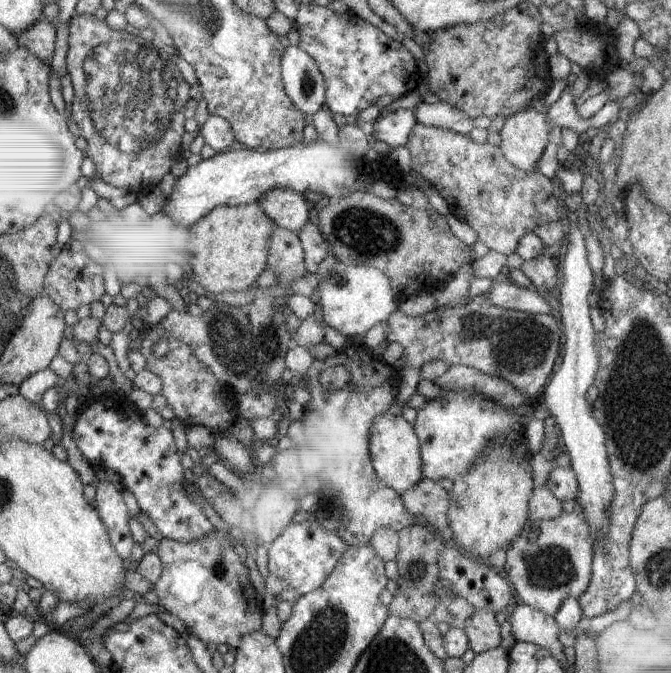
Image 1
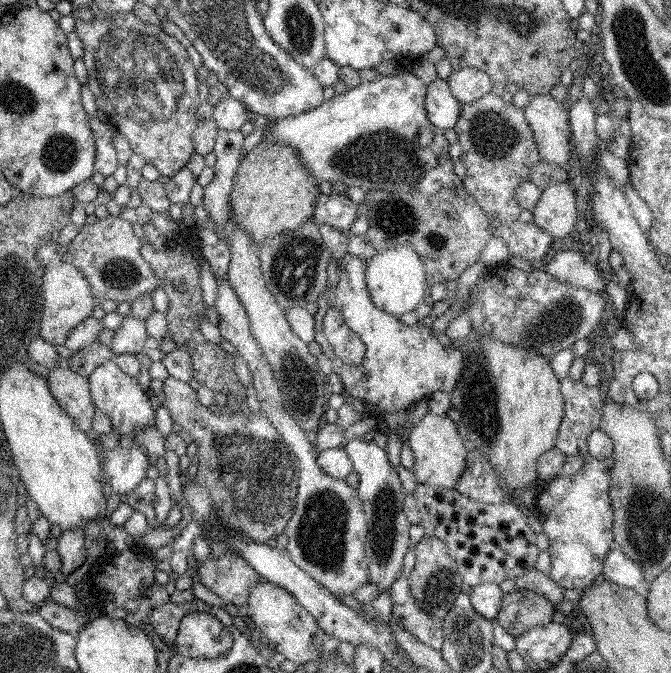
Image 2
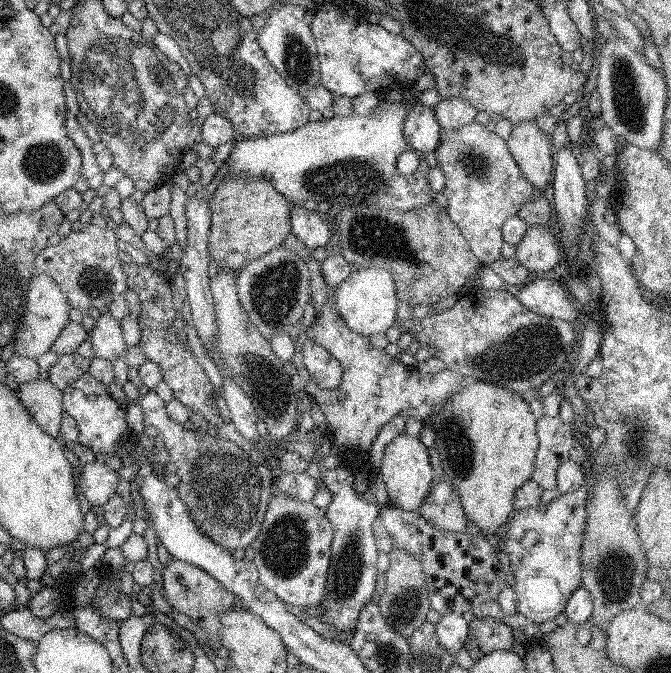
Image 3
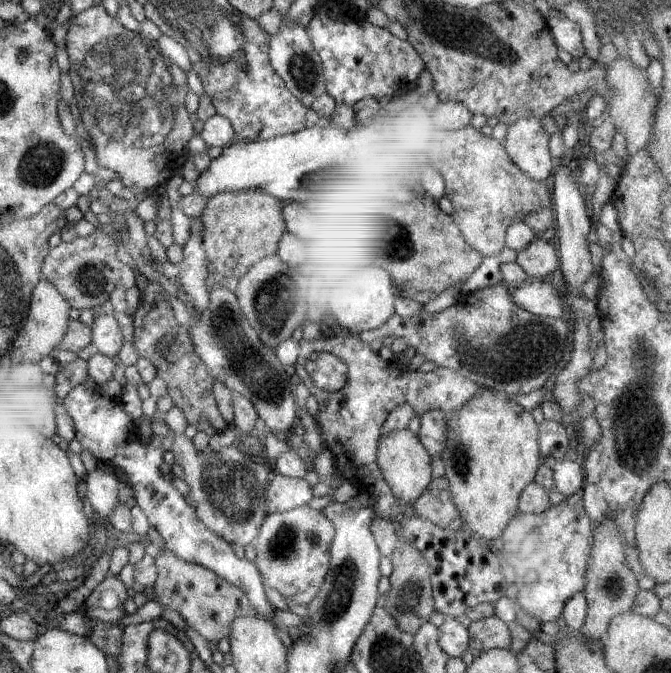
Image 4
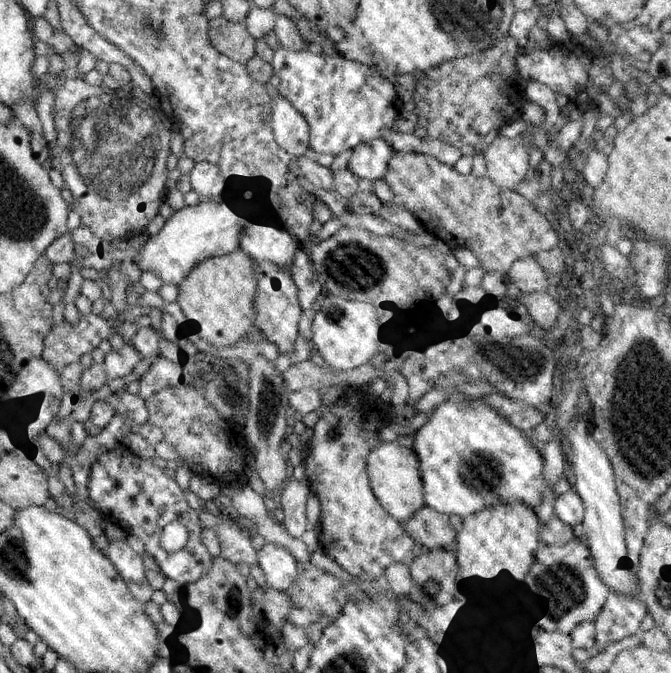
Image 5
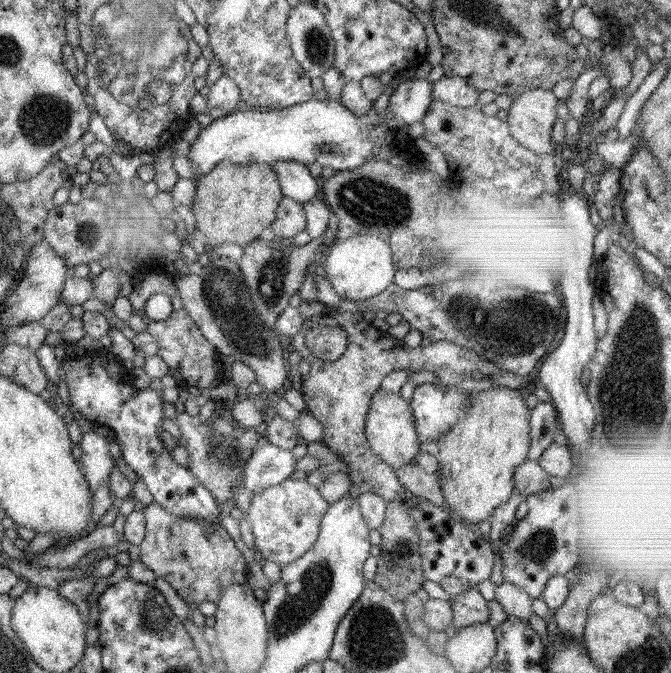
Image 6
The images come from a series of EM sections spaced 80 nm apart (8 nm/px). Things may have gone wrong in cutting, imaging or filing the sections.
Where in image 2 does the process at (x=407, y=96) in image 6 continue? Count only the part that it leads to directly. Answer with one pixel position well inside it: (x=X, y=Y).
(x=443, y=110)

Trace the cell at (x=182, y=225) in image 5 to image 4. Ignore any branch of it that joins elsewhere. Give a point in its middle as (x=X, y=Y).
(x=326, y=164)

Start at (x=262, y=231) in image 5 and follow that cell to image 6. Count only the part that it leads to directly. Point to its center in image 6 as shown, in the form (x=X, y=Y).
(x=296, y=180)

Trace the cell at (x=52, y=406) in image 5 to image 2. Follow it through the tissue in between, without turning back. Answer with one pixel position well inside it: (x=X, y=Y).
(x=68, y=299)

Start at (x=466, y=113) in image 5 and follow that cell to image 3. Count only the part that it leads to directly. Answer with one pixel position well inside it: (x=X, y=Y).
(x=499, y=54)

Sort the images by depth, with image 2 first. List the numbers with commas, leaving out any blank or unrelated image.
2, 3, 4, 6, 1, 5

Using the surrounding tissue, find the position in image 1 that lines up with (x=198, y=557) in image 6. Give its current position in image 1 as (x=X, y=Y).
(x=213, y=595)

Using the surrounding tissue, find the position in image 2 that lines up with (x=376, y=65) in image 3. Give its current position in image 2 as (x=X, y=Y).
(x=386, y=43)

